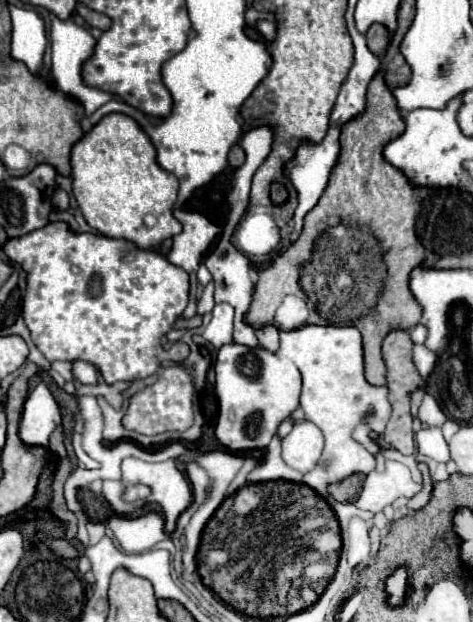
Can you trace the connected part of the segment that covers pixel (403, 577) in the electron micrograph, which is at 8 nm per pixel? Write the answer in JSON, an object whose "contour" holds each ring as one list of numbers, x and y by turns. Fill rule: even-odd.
{"contour":[[399,568,387,578,387,592,389,592,389,604,399,606,401,598,405,598,407,592,407,572,405,568]]}

